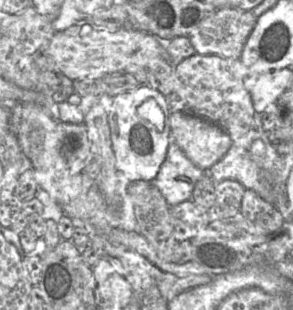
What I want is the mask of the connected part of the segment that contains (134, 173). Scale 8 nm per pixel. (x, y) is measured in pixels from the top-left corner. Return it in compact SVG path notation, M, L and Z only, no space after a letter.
M148 85L112 97L107 120L116 170L120 174L130 181L153 182L171 142L171 113L165 97Z

